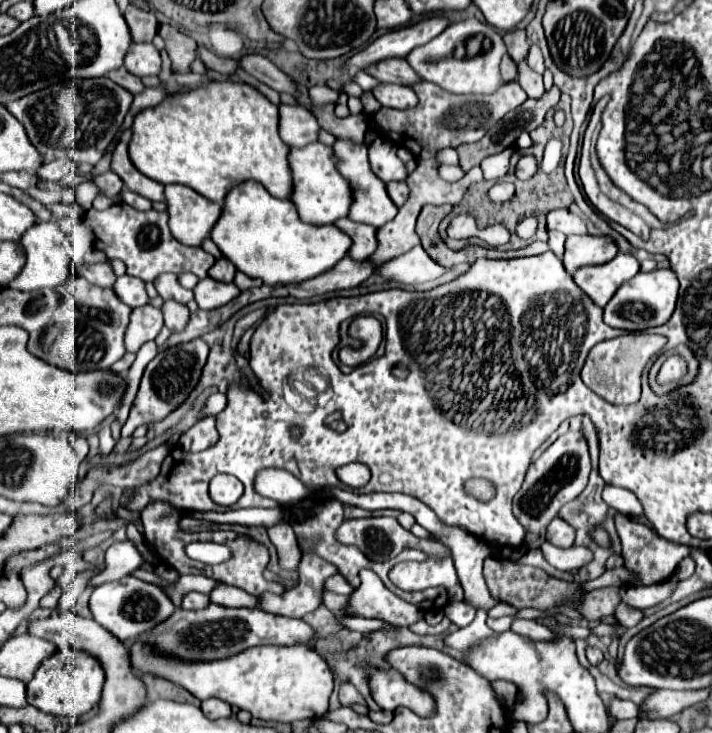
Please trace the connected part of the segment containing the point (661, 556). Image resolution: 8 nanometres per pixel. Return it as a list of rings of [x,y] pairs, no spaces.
[[[619,514],[619,516],[615,518],[615,524],[617,524],[617,534],[619,534],[619,538],[621,538],[621,544],[623,544],[623,560],[625,560],[625,566],[641,578],[643,586],[665,582],[669,576],[675,574],[677,564],[679,564],[685,556],[689,556],[689,548],[687,548],[687,546],[669,542],[669,540],[657,536],[655,532],[651,532],[645,524],[641,524],[641,522],[635,520],[635,518],[629,518],[629,516]]]

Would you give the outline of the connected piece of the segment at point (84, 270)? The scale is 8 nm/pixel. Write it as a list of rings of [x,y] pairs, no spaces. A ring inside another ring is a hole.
[[[107,260],[97,262],[97,264],[81,264],[81,266],[77,266],[77,272],[85,280],[89,280],[91,284],[101,286],[101,288],[113,288],[113,284],[117,280],[117,276]]]

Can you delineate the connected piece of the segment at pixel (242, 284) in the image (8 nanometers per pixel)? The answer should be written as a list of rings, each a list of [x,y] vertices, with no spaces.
[[[237,272],[237,276],[235,276],[235,286],[239,288],[239,290],[247,290],[247,288],[253,288],[253,286],[261,286],[263,282],[261,280],[257,280],[257,278],[249,278],[249,276],[245,276],[243,272]]]

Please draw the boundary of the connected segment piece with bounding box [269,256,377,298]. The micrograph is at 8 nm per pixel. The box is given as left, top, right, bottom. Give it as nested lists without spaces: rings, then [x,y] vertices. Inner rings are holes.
[[[345,256],[337,266],[329,272],[317,276],[315,280],[305,280],[301,284],[287,284],[287,286],[271,286],[269,296],[293,296],[293,298],[311,298],[317,294],[327,294],[335,290],[355,288],[365,282],[371,274],[375,274],[377,264],[371,260],[353,260]]]

